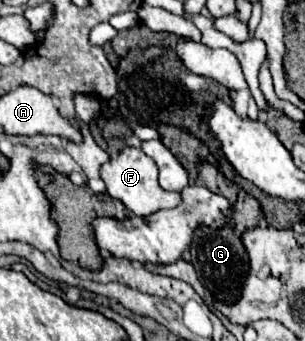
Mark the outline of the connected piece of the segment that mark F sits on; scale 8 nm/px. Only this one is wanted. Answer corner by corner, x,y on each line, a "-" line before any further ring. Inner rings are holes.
125,148
119,152
117,158
111,158
109,162
105,162
101,166
101,180
107,186
107,194
111,198
121,200
125,208
137,216
149,216
161,208
173,208
181,200
181,196
173,196
173,192
167,192
157,184
155,160
143,154
141,148

